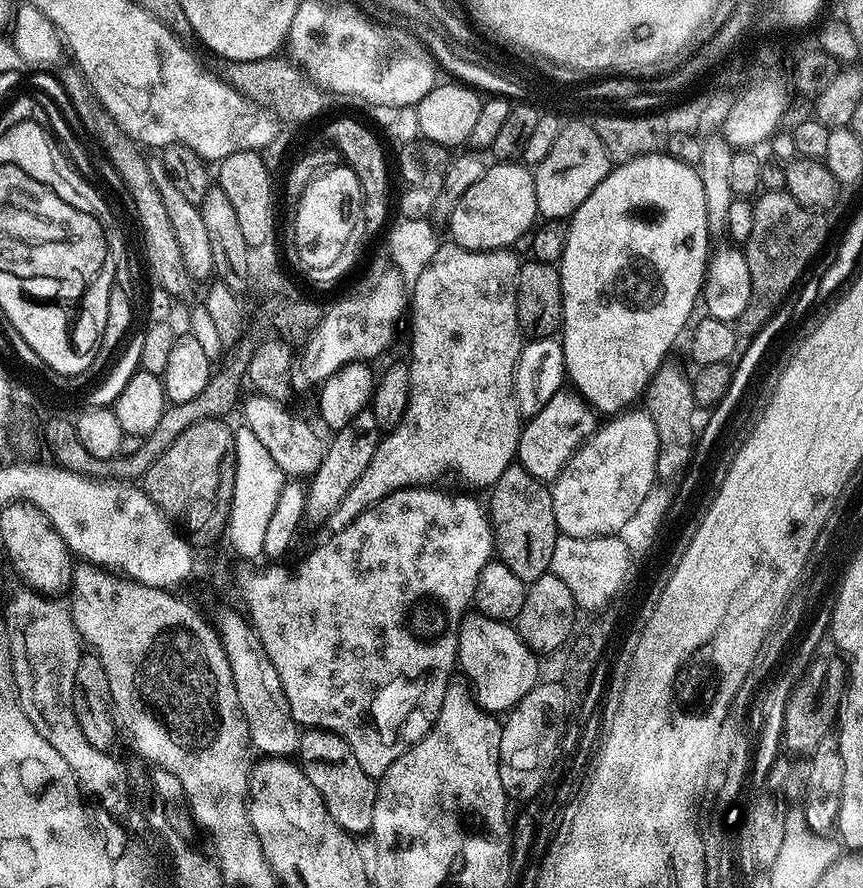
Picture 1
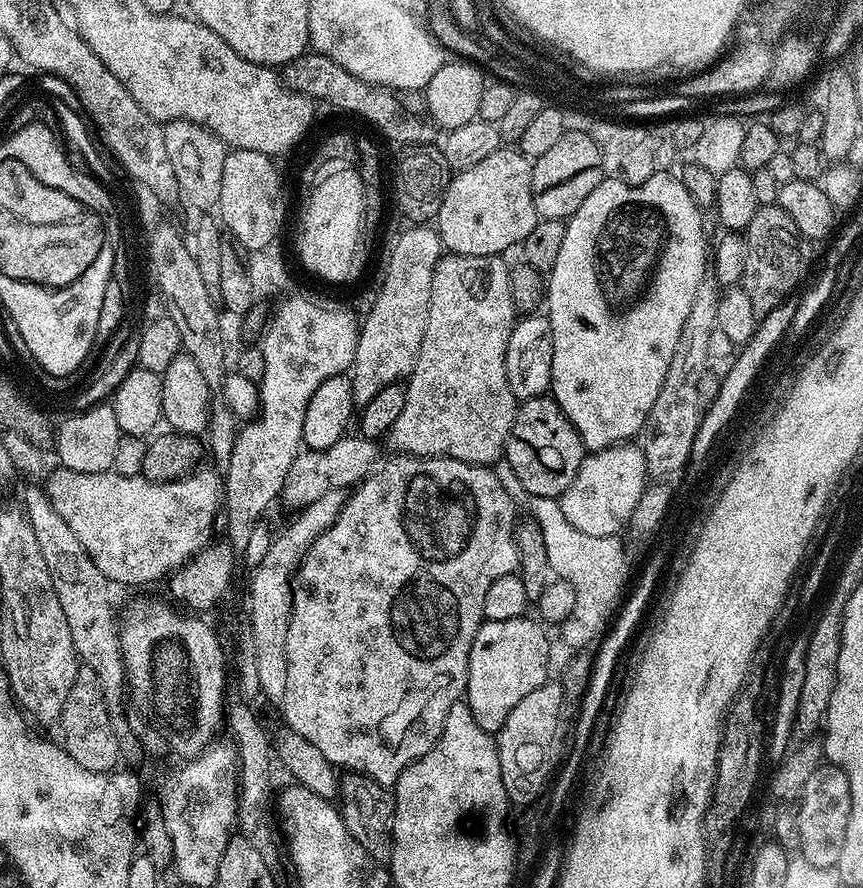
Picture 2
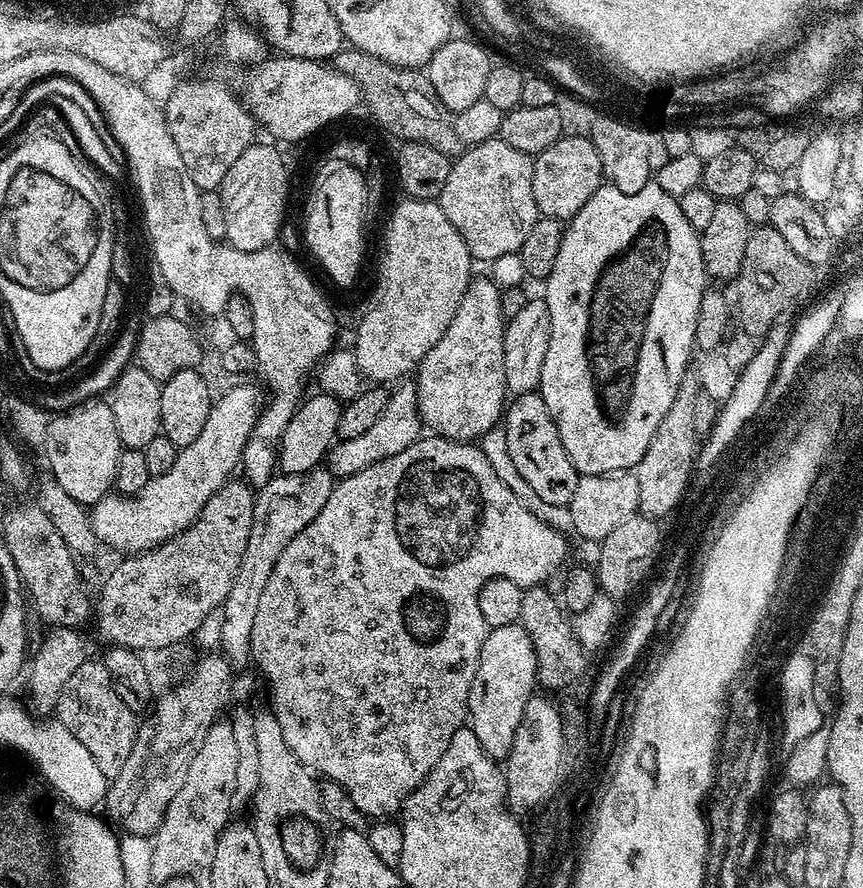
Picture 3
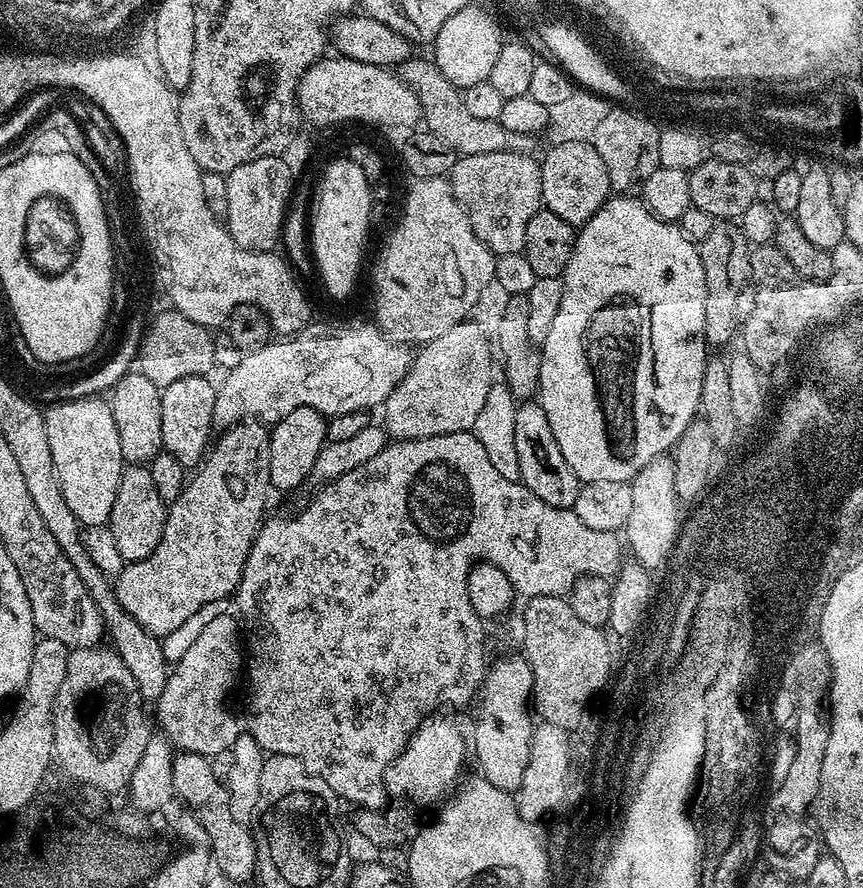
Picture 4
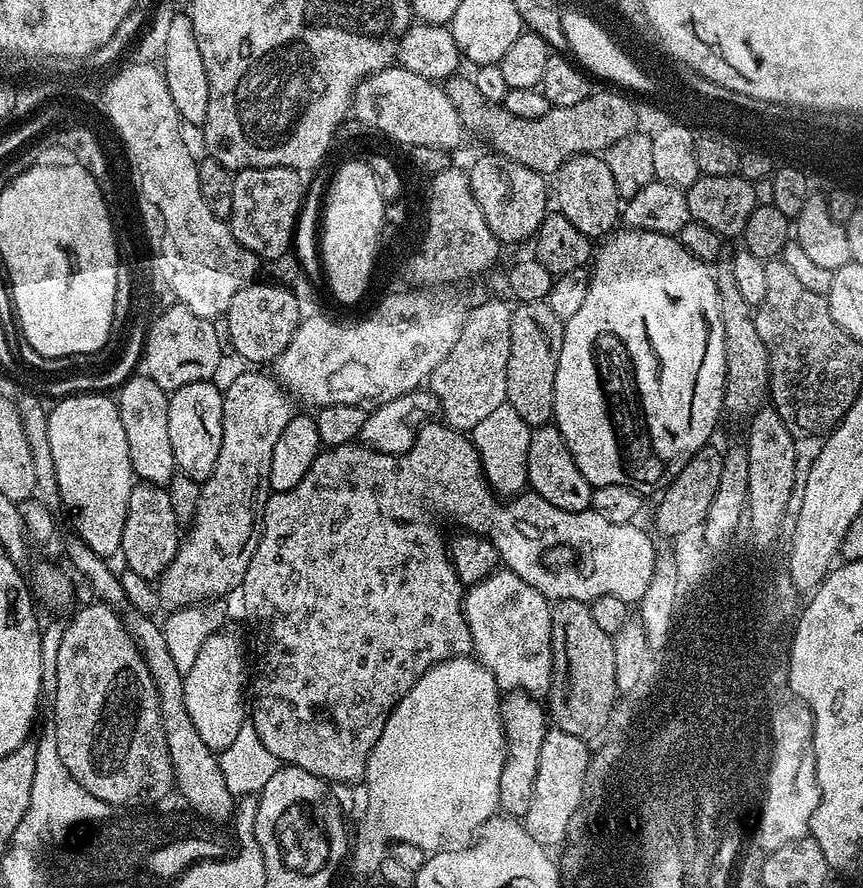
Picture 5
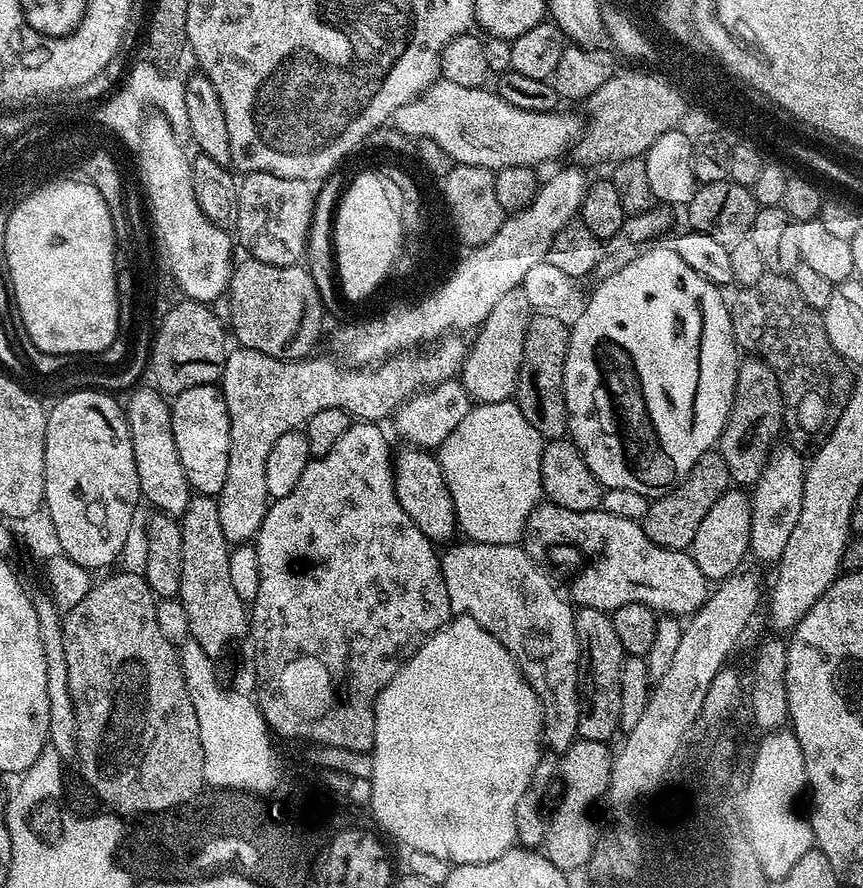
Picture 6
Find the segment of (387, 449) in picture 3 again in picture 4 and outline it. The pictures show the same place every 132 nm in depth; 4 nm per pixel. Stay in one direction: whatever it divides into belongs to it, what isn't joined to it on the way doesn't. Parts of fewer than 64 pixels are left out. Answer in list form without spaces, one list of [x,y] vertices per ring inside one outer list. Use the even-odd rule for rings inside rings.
[[[469,318],[458,326],[450,326],[446,334],[438,334],[438,338],[415,353],[410,370],[382,405],[382,427],[393,441],[472,430],[494,383],[494,344],[489,333],[488,336],[484,333],[483,326],[474,321]]]

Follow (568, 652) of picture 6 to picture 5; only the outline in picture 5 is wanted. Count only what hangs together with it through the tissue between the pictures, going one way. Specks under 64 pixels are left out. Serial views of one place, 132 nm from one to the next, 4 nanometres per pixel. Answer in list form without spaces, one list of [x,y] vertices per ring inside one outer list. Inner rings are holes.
[[[501,567],[484,580],[478,581],[464,593],[464,617],[470,626],[472,652],[490,674],[494,674],[496,685],[502,690],[515,690],[529,694],[547,693],[552,687],[552,604],[534,586],[522,582],[518,574]]]

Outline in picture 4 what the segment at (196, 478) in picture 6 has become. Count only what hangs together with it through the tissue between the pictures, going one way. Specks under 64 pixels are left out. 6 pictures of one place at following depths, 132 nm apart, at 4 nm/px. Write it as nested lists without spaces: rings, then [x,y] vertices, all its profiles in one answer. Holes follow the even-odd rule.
[[[191,376],[190,378],[178,378],[178,382],[170,382],[170,386],[162,389],[162,442],[163,451],[174,454],[178,462],[182,462],[185,470],[192,470],[203,461],[210,448],[213,439],[214,425],[214,398],[216,397],[217,385],[211,384],[208,376]]]

